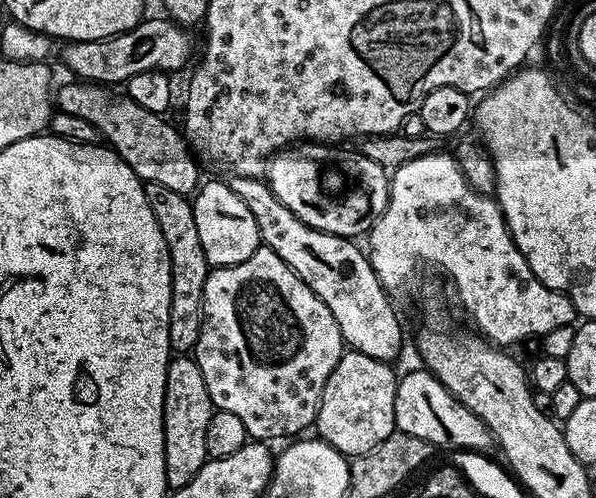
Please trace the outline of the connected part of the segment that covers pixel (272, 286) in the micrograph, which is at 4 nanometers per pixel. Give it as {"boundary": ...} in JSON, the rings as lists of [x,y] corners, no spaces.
{"boundary":[[[259,245],[258,250],[252,252],[252,256],[248,256],[248,260],[244,260],[240,264],[211,269],[210,274],[206,277],[202,327],[200,328],[198,342],[194,345],[192,351],[192,357],[194,363],[200,368],[200,376],[204,376],[204,384],[208,388],[211,407],[214,410],[232,412],[232,416],[237,416],[244,423],[247,435],[251,439],[271,440],[270,438],[286,438],[285,440],[290,440],[306,432],[301,432],[301,430],[308,428],[310,430],[315,425],[315,418],[318,406],[321,404],[324,386],[328,383],[328,378],[331,376],[333,369],[336,368],[337,362],[341,360],[343,353],[344,343],[340,336],[340,328],[336,328],[336,320],[332,320],[332,312],[328,312],[326,305],[313,294],[311,288],[308,288],[304,280],[276,252],[270,250],[266,245]]]}

